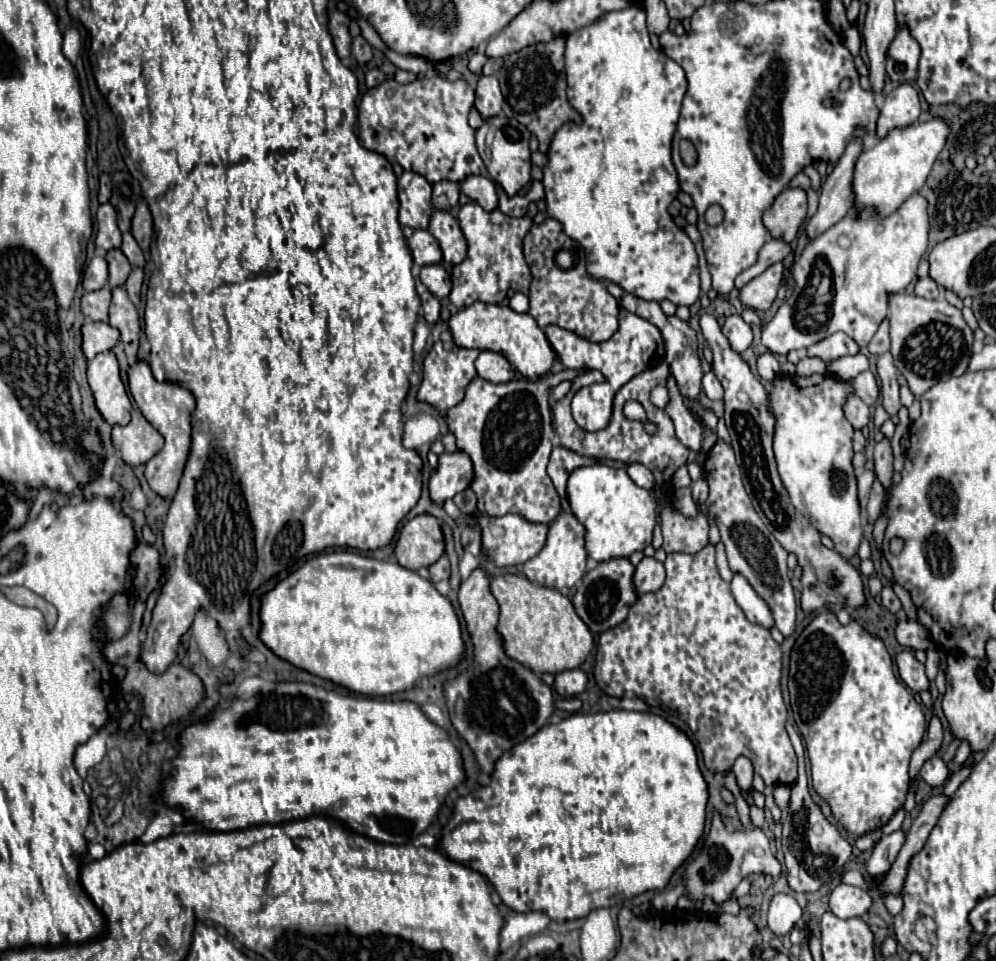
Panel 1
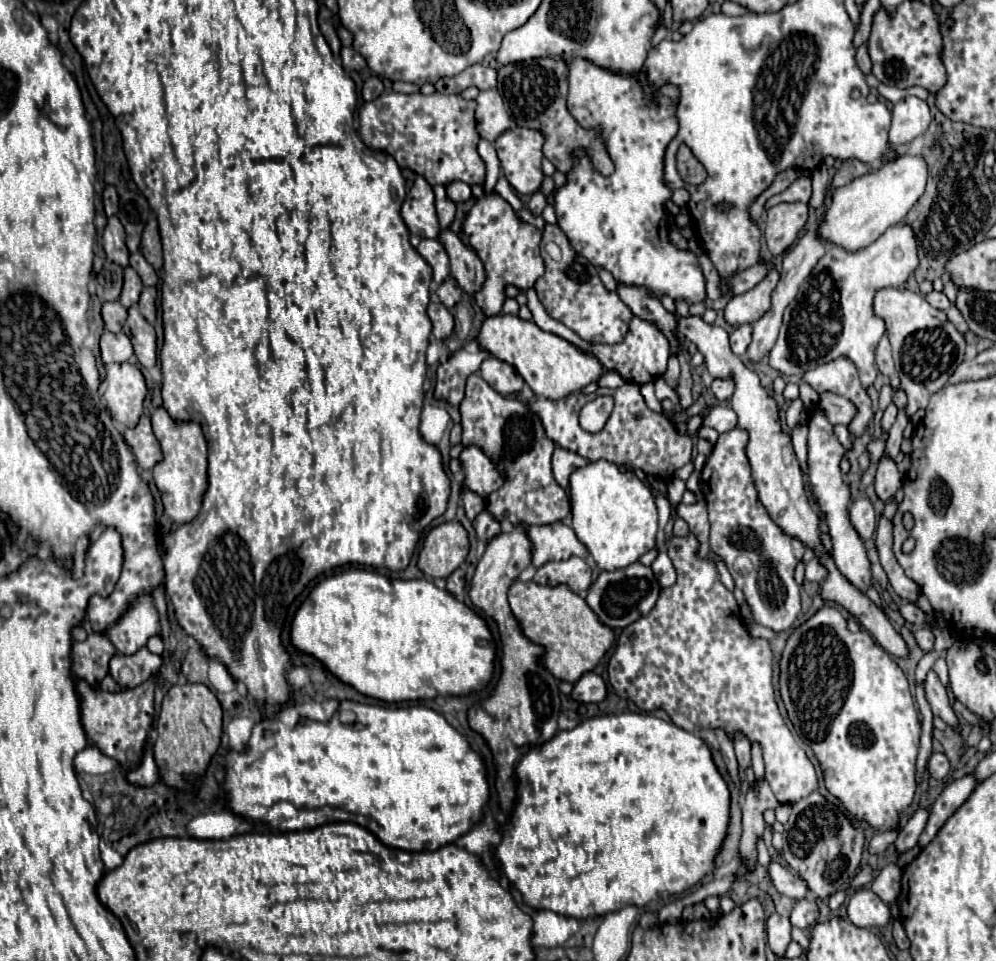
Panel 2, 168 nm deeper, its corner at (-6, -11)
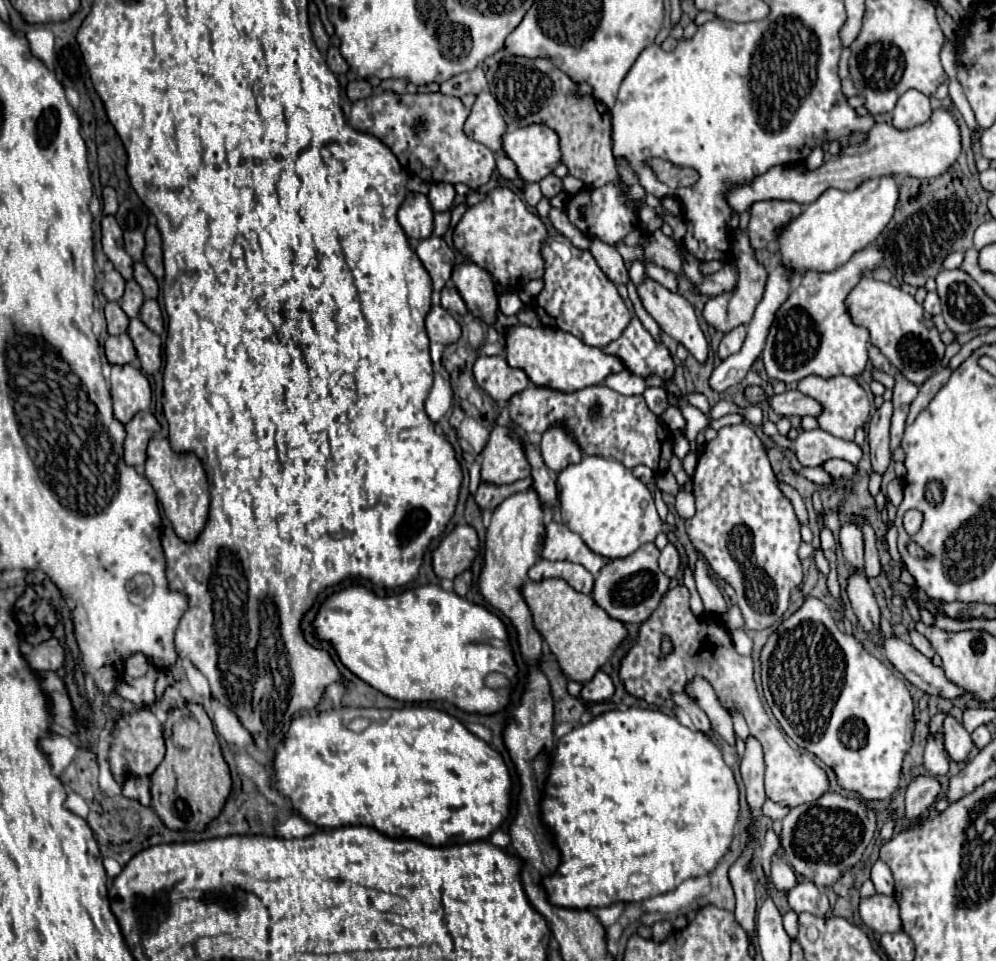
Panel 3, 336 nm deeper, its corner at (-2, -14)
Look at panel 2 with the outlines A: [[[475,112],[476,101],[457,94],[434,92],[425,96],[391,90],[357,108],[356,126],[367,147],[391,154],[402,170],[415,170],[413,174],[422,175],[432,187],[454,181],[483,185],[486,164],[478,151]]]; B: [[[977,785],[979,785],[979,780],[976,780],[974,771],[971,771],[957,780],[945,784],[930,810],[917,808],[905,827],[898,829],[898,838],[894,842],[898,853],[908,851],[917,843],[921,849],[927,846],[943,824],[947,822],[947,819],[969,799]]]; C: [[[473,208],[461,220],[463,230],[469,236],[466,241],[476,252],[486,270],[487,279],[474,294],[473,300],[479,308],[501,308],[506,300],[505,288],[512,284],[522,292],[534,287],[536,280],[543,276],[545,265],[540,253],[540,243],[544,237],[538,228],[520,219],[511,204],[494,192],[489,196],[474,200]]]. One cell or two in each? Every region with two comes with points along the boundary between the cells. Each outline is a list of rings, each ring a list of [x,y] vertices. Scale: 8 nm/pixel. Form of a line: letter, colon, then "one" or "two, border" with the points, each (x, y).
A: one
B: two, border (930, 810), (926, 824), (919, 834), (918, 842)
C: one

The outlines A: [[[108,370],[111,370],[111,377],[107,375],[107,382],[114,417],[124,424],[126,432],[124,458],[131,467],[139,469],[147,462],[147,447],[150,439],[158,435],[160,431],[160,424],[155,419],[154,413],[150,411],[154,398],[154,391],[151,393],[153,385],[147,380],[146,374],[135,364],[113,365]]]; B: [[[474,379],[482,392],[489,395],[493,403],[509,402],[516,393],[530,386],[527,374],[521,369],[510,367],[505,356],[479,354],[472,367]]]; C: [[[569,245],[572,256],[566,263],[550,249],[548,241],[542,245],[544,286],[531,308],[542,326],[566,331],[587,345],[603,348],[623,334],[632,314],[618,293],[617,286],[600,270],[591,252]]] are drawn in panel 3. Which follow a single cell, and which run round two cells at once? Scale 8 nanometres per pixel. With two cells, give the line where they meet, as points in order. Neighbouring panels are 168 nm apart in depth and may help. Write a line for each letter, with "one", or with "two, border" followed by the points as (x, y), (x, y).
A: two, border (149, 410), (140, 410), (124, 424)
B: one
C: one

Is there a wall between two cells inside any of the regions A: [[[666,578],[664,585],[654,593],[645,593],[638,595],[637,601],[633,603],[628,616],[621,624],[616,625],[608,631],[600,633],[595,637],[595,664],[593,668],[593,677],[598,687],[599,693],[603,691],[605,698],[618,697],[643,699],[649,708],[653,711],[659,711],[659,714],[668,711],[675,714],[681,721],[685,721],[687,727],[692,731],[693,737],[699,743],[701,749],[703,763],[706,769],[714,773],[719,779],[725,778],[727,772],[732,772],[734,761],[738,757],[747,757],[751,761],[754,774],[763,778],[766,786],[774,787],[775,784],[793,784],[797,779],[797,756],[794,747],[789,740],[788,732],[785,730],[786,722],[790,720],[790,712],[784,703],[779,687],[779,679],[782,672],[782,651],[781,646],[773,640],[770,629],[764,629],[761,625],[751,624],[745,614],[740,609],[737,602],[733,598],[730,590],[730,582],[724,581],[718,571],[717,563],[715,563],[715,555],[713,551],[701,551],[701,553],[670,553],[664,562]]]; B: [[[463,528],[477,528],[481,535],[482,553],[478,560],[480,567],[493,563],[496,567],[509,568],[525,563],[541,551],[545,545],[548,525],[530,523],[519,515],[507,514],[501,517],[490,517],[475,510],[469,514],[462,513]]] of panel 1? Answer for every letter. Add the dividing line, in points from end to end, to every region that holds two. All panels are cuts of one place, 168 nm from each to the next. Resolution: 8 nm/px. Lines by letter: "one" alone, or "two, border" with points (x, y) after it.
A: one
B: one

